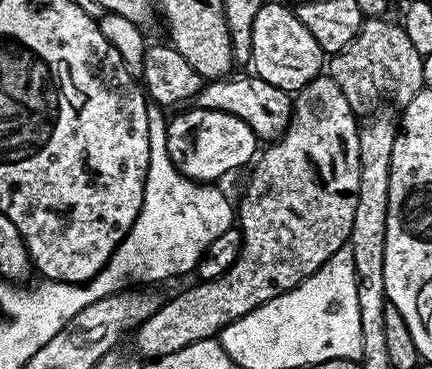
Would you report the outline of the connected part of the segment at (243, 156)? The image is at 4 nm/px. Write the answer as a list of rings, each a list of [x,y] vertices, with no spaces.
[[[189,108],[189,113],[180,113],[168,125],[166,148],[170,151],[170,159],[182,175],[192,181],[216,183],[227,173],[240,169],[248,160],[257,156],[258,139],[242,119],[230,115],[226,111],[210,111],[209,109]]]

